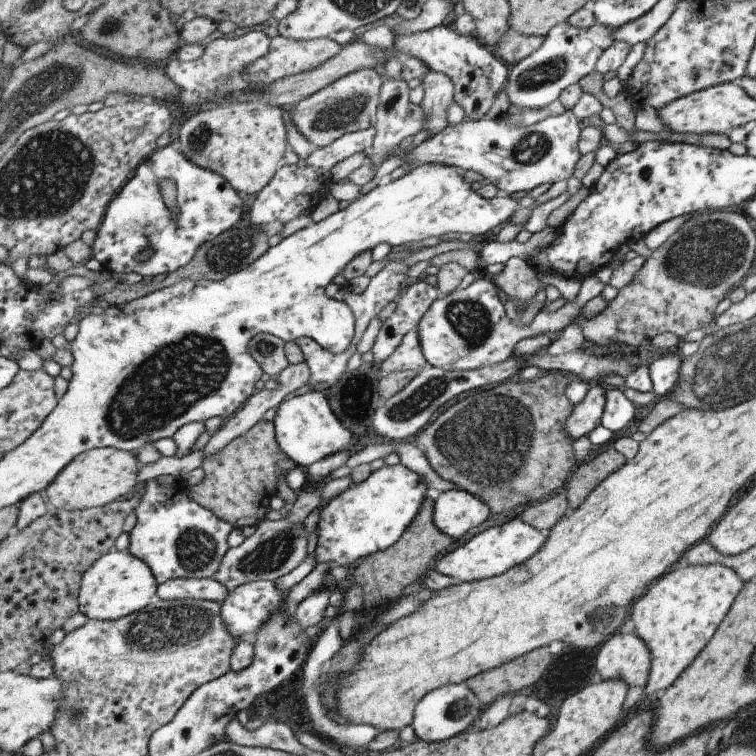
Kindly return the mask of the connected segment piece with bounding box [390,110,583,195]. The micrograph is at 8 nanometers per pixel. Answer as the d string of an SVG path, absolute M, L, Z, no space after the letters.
M569 110L529 126L509 125L500 118L465 120L415 147L397 147L390 156L404 156L404 164L407 165L437 162L463 171L477 171L495 183L502 195L523 190L529 192L541 184L555 184L573 176L575 166L583 155L579 148L582 127L580 118Z

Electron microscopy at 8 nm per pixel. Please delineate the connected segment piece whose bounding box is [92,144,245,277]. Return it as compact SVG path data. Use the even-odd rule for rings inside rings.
M169 144L167 147L157 149L149 159L143 162L134 178L118 192L111 202L92 246L94 257L104 264L107 271L119 275L136 272L141 276L153 277L175 272L193 260L202 244L217 239L219 235L232 229L241 220L244 198L222 174L201 168L185 153L179 152L176 144ZM163 180L174 180L177 184L177 224L173 222L173 216L169 208L165 206L165 200L159 188L159 182ZM147 246L151 246L154 250L151 258L145 262L137 262L137 254Z

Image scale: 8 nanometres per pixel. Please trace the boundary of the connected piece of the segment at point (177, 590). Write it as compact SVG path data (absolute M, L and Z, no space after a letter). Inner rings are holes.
M169 579L161 583L157 596L166 601L201 599L223 604L231 590L222 582L210 579Z

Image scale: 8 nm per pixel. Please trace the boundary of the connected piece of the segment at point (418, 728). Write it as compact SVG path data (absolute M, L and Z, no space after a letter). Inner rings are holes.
M468 681L441 687L435 692L431 692L431 696L426 696L418 704L417 710L414 712L414 721L411 728L415 732L416 739L440 744L444 740L467 731L484 708L486 706L478 695L470 689Z

